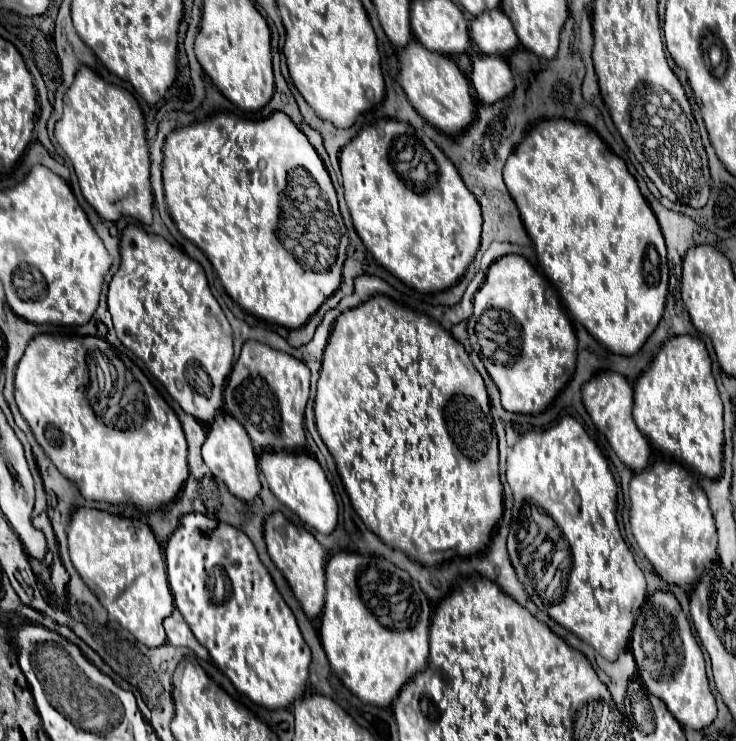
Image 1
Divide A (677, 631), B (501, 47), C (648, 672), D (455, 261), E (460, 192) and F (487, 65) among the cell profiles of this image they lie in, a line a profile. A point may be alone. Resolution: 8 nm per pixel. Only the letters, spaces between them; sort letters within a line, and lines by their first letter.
A C
B
D E
F

